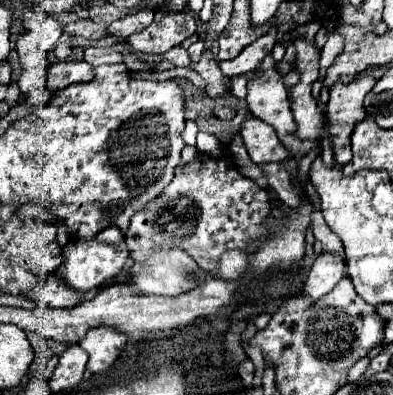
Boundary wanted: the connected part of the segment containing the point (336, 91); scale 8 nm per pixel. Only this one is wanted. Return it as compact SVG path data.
M359 76L351 84L343 86L341 82L337 82L331 88L331 96L325 106L325 122L333 142L335 166L339 168L343 168L351 160L351 132L355 124L367 116L363 100L373 84L375 78Z

